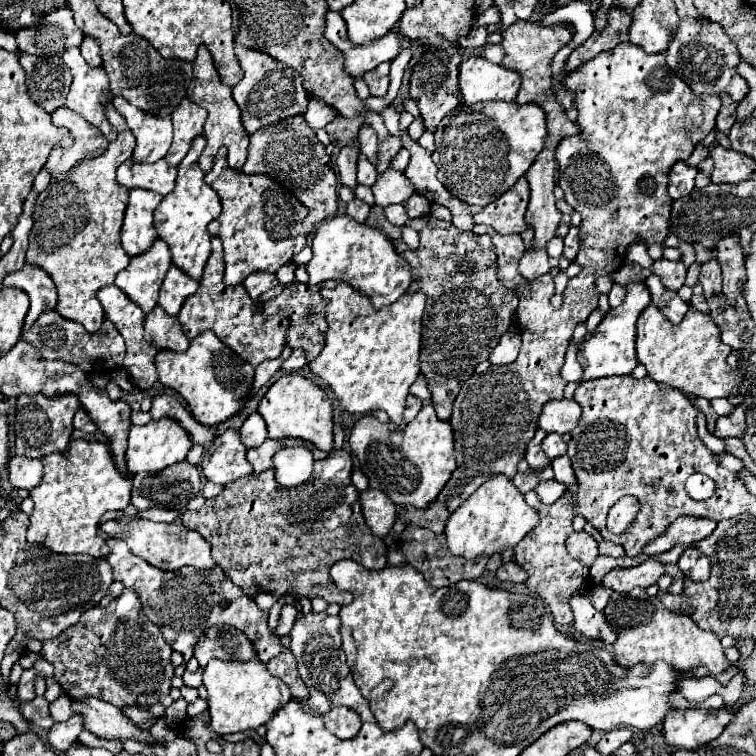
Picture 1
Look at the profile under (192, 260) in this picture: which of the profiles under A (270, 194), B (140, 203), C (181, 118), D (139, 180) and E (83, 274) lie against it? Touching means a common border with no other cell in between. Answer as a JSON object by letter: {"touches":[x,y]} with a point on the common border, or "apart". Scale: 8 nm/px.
{"A":{"touches":[218,198]},"B":{"touches":[153,217]},"C":{"touches":[188,149]},"D":{"touches":[175,182]},"E":"apart"}

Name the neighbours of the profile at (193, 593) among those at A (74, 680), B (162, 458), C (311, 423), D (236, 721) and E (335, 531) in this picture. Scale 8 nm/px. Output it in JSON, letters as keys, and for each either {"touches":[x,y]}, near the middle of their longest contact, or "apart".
{"A":{"touches":[148,619]},"B":"apart","C":"apart","D":{"touches":[261,661]},"E":{"touches":[232,580]}}

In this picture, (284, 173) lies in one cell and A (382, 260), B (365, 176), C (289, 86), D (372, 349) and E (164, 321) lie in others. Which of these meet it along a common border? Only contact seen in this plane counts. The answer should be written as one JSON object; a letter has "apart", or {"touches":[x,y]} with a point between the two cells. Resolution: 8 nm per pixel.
{"A":{"touches":[322,221]},"B":"apart","C":{"touches":[275,122]},"D":"apart","E":"apart"}

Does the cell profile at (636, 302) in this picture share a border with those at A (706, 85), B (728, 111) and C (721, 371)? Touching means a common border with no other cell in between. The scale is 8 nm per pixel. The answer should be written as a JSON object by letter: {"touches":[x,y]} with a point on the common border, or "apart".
{"A":"apart","B":"apart","C":{"touches":[635,333]}}

